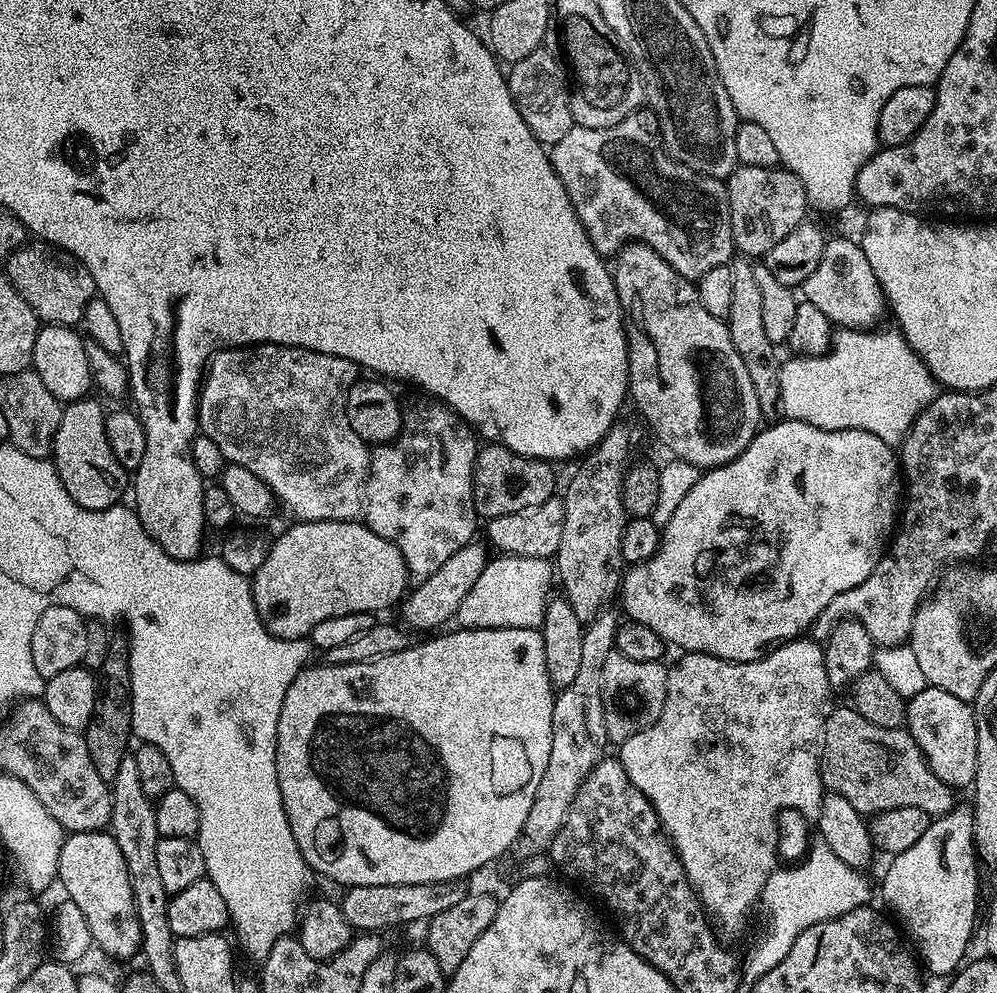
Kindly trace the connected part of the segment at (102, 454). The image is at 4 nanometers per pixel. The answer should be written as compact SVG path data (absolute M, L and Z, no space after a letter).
M92 399L73 400L63 405L64 413L52 439L50 459L58 478L62 478L62 486L66 486L66 494L70 494L78 506L86 510L106 510L117 507L123 501L120 499L127 488L129 491L130 476L118 458L114 458L110 442L106 442L106 408Z

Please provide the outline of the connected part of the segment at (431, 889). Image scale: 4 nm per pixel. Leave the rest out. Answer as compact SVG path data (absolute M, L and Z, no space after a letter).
M353 884L347 889L344 900L339 901L344 921L360 934L380 934L383 928L400 928L403 924L416 924L431 920L434 914L450 910L454 902L466 895L465 885L451 884L391 884L390 886L362 886Z

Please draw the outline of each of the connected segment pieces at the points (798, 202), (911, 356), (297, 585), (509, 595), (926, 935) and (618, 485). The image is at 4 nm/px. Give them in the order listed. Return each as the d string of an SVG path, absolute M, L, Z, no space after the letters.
M740 164L727 176L726 183L732 242L735 251L745 257L763 258L794 230L794 226L805 223L807 216L804 215L810 212L808 195L798 174L783 166L767 168Z
M840 328L832 337L831 350L822 356L802 356L793 355L793 360L784 360L780 366L780 403L783 415L790 420L801 420L810 426L818 426L822 430L830 430L831 432L841 432L842 430L866 430L870 434L874 434L878 438L882 438L882 442L899 446L904 440L905 434L910 430L910 426L918 418L921 410L927 406L932 399L938 394L938 385L936 379L932 376L932 371L922 363L920 357L913 352L912 347L904 341L899 331L880 332L881 330L865 330L863 328Z
M302 520L291 526L293 528L286 529L276 541L274 539L271 541L266 554L266 562L262 562L262 566L258 566L258 570L250 578L254 606L270 634L283 640L303 640L311 637L314 626L318 626L318 622L326 622L326 618L338 618L338 614L362 614L363 612L380 614L383 608L394 607L395 609L404 600L410 588L406 562L402 558L398 546L394 546L394 542L386 542L386 538L374 534L374 530L370 530L367 523L356 520Z
M497 555L489 559L454 617L465 628L534 628L544 623L544 611L554 584L554 568L548 560Z
M954 806L947 815L935 817L935 819L931 821L929 828L922 835L922 838L920 838L918 842L914 842L914 846L910 846L910 850L902 850L902 854L891 857L891 859L887 861L889 863L888 869L884 872L884 900L893 908L894 911L896 911L897 917L895 916L895 919L899 921L902 928L902 923L904 923L905 930L916 939L916 944L920 947L920 952L918 951L919 959L922 961L923 967L933 976L949 977L965 963L966 957L964 957L964 955L968 952L968 943L971 942L972 931L976 928L976 903L980 900L979 870L981 871L981 869L978 867L978 857L976 855L976 843L974 842L974 818L972 817L972 814L973 809L971 807L960 808L960 806Z
M613 423L612 429L604 435L604 439L592 449L591 453L575 465L576 473L568 480L568 489L562 492L564 506L564 525L562 526L562 542L558 542L554 560L558 565L558 580L564 583L563 595L570 602L574 614L578 614L580 623L587 626L592 619L605 611L608 604L617 597L622 583L622 534L628 525L629 517L622 502L622 482L627 474L632 456L632 428L628 424Z

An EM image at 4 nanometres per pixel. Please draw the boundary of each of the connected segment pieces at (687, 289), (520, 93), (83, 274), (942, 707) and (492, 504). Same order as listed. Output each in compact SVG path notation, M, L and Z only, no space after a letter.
M635 242L626 244L616 253L614 263L616 263L616 268L614 264L614 279L616 288L620 292L620 311L624 322L624 335L628 342L628 396L630 400L636 403L637 410L644 415L644 420L652 427L653 434L672 451L671 455L675 459L685 460L696 468L707 470L719 468L720 465L728 464L734 458L738 458L738 454L742 454L746 450L746 446L750 446L750 442L760 431L762 413L758 394L754 390L754 382L750 382L750 374L746 371L746 362L742 362L742 354L738 354L738 350L734 350L734 338L730 338L727 323L714 318L714 314L710 314L710 310L706 310L706 306L702 306L696 284L687 280L682 274L678 274L678 270L674 270L670 266L670 262L663 260L657 252L650 250L650 246Z
M542 46L534 50L534 54L526 54L526 58L511 65L506 72L510 98L514 98L514 106L518 106L522 122L530 126L530 134L534 134L534 138L545 146L562 142L562 137L574 127L570 110L570 80L565 65L558 56L556 61L555 55L555 51Z
M40 242L29 243L9 256L6 271L14 290L26 298L37 320L45 325L79 325L84 319L86 306L97 295L94 278L90 278L90 270L86 270L84 264L79 264L69 252L55 246L45 247Z
M927 687L907 701L906 731L922 750L930 770L954 790L973 783L976 778L976 713L973 705L941 688Z
M485 443L476 453L472 471L472 493L477 517L490 521L506 514L518 514L518 510L542 506L542 502L553 499L557 492L556 472L552 468L555 467L549 461L514 454L514 450L505 444Z

